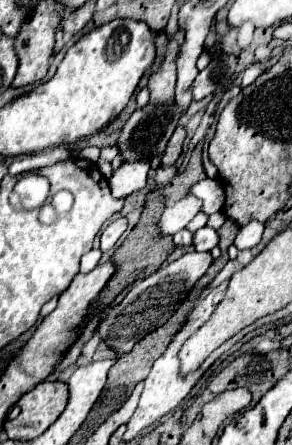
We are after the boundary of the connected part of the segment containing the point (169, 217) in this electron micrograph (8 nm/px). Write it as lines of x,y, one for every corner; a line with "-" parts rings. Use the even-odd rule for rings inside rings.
186,196
170,206
164,208
164,214
160,216
160,222
158,222
158,230
162,236
172,236
180,230
186,228
186,224
200,212
202,208
202,202
194,196

